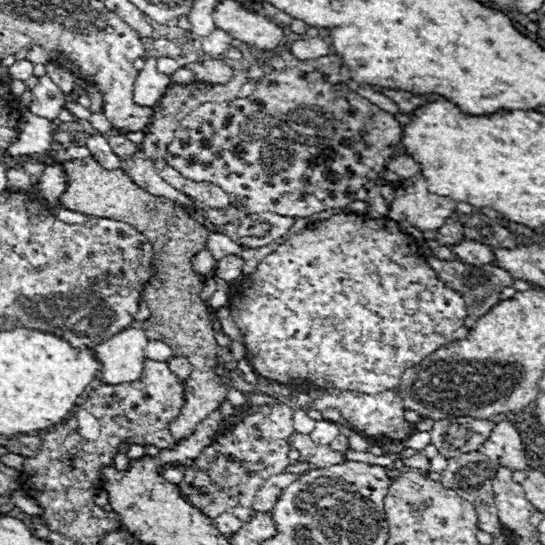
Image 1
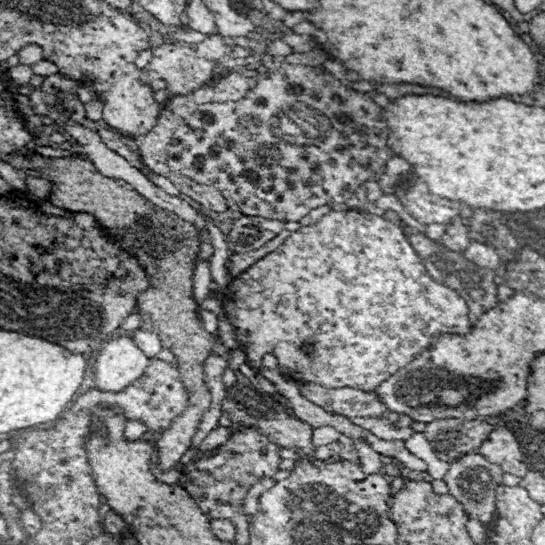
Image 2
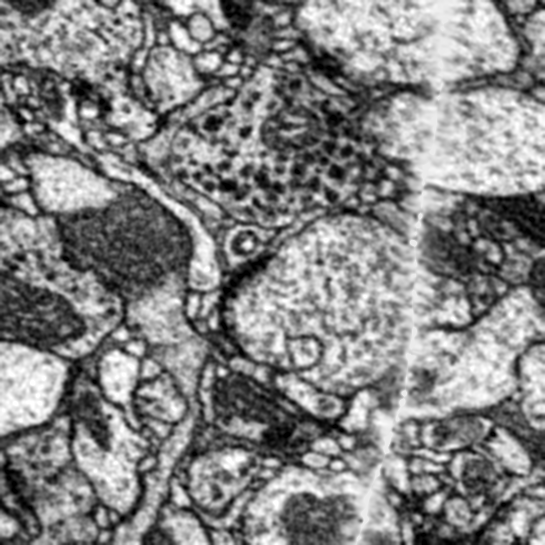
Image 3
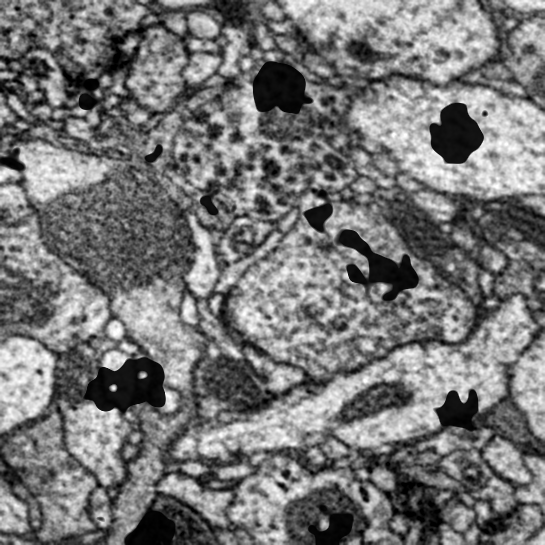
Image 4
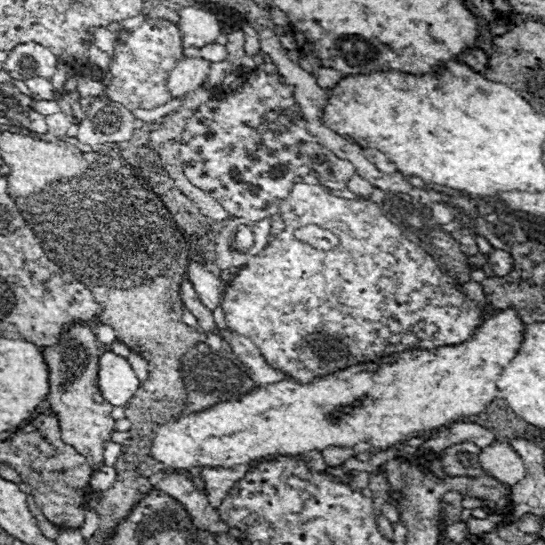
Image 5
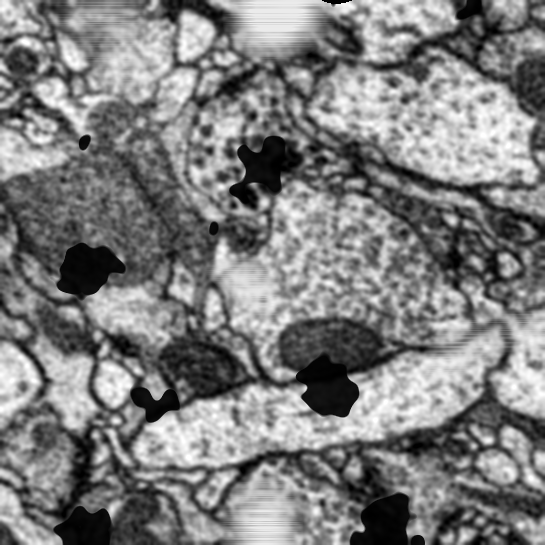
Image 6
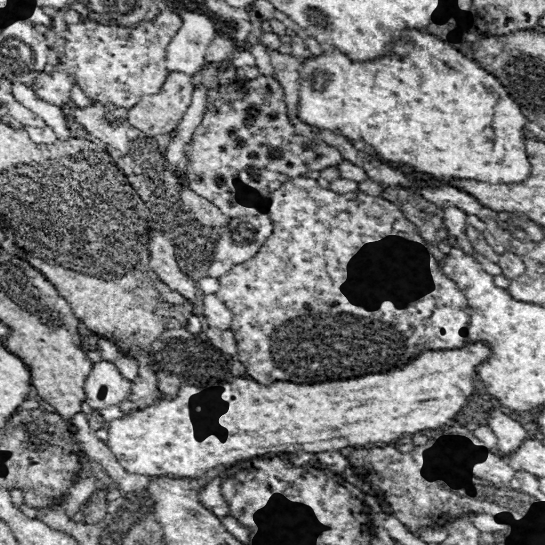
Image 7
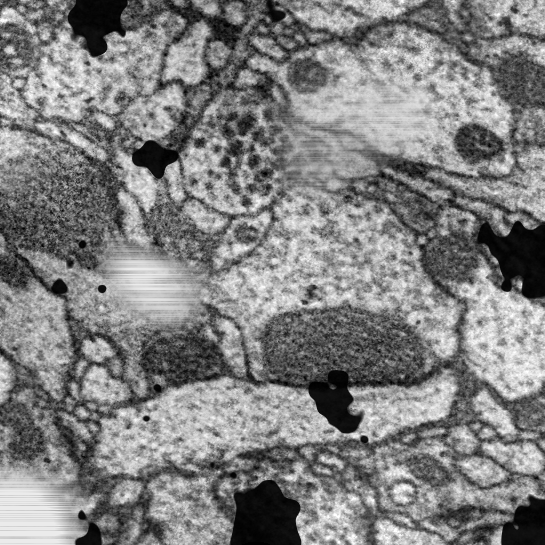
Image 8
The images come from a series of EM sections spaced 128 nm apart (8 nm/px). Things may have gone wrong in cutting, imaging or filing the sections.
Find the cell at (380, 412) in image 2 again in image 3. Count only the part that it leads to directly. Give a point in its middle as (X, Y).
(329, 406)

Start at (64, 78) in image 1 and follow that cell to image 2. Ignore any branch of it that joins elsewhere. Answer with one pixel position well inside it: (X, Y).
(44, 68)

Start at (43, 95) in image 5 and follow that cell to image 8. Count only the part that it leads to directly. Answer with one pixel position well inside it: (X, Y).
(136, 178)

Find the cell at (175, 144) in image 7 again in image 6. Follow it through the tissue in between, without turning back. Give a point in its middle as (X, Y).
(213, 80)

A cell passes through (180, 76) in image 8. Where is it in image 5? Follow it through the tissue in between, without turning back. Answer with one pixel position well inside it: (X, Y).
(198, 28)

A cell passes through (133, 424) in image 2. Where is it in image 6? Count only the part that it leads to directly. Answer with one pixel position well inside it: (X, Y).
(112, 385)

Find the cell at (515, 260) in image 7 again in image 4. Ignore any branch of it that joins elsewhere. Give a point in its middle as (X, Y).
(494, 261)

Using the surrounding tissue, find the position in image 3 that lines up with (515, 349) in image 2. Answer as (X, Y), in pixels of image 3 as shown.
(516, 343)

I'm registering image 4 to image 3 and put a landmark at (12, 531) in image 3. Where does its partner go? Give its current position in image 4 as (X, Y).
(13, 525)

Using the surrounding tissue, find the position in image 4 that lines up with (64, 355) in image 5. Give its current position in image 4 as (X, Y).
(64, 355)

